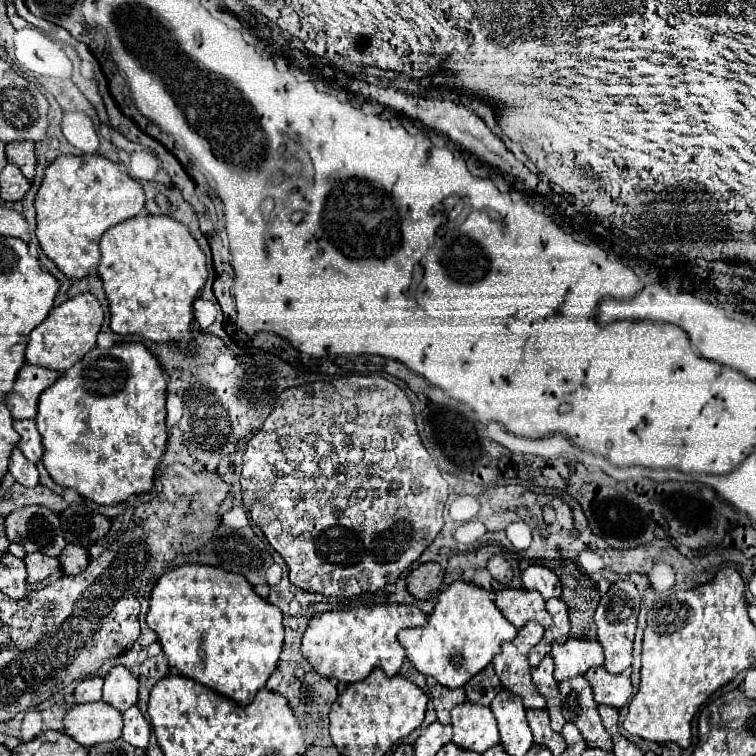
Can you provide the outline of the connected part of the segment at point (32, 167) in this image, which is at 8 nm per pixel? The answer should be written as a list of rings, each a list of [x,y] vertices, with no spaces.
[[[11,142],[7,144],[7,160],[17,166],[27,180],[33,180],[37,170],[35,144],[33,142]]]

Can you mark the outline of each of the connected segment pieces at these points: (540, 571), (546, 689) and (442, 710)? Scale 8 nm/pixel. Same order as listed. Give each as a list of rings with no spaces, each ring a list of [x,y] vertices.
[[[531,564],[529,568],[525,568],[523,574],[521,574],[521,582],[523,582],[525,588],[541,592],[541,596],[545,600],[555,598],[555,596],[561,594],[559,578],[549,568],[539,566],[539,564]]]
[[[545,656],[541,664],[533,670],[533,684],[535,688],[547,698],[547,712],[551,716],[551,728],[559,732],[565,724],[565,718],[561,714],[561,698],[559,698],[559,688],[553,678],[553,660],[551,656]]]
[[[427,678],[427,686],[429,686],[429,692],[433,696],[433,706],[435,706],[435,712],[437,712],[437,720],[443,722],[443,724],[449,724],[451,722],[449,710],[467,700],[465,690],[463,688],[453,688],[453,690],[445,688],[439,682],[435,682],[433,678]]]

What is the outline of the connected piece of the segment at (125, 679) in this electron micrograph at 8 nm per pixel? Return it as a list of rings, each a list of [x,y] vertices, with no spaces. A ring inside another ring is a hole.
[[[115,666],[105,676],[103,686],[103,700],[117,708],[119,712],[125,712],[129,706],[137,702],[137,674],[127,670],[125,666]]]

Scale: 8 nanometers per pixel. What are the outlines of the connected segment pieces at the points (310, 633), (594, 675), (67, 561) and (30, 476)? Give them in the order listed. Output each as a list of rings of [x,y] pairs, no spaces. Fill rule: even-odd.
[[[379,604],[373,608],[349,608],[349,610],[339,610],[339,612],[321,612],[315,614],[309,620],[309,626],[303,634],[303,644],[301,652],[307,656],[309,664],[315,668],[317,674],[327,676],[327,678],[337,678],[339,682],[359,682],[369,676],[373,668],[381,668],[387,676],[399,674],[399,668],[405,658],[405,650],[397,640],[397,632],[403,628],[415,628],[415,626],[425,626],[427,616],[413,604]]]
[[[603,666],[589,668],[585,672],[585,678],[589,680],[589,684],[593,688],[597,704],[607,704],[607,706],[613,706],[613,708],[621,708],[633,696],[633,686],[631,686],[629,676],[623,676],[623,674],[613,676]]]
[[[67,544],[63,554],[59,556],[59,562],[61,562],[63,574],[75,576],[87,566],[87,550],[77,544]]]
[[[19,448],[11,452],[11,462],[9,462],[9,474],[23,486],[37,486],[39,482],[39,472],[33,462],[29,462]]]

